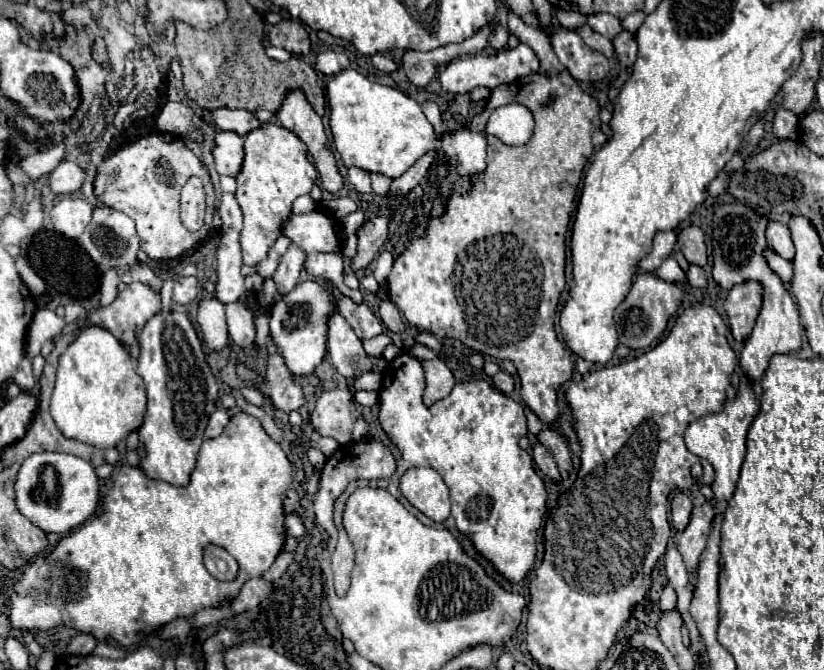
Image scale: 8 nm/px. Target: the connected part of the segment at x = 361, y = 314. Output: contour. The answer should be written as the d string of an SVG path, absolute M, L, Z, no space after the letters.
M342 296L337 299L337 310L350 323L350 327L360 339L372 339L384 331L382 323L364 303L356 305L349 297Z

